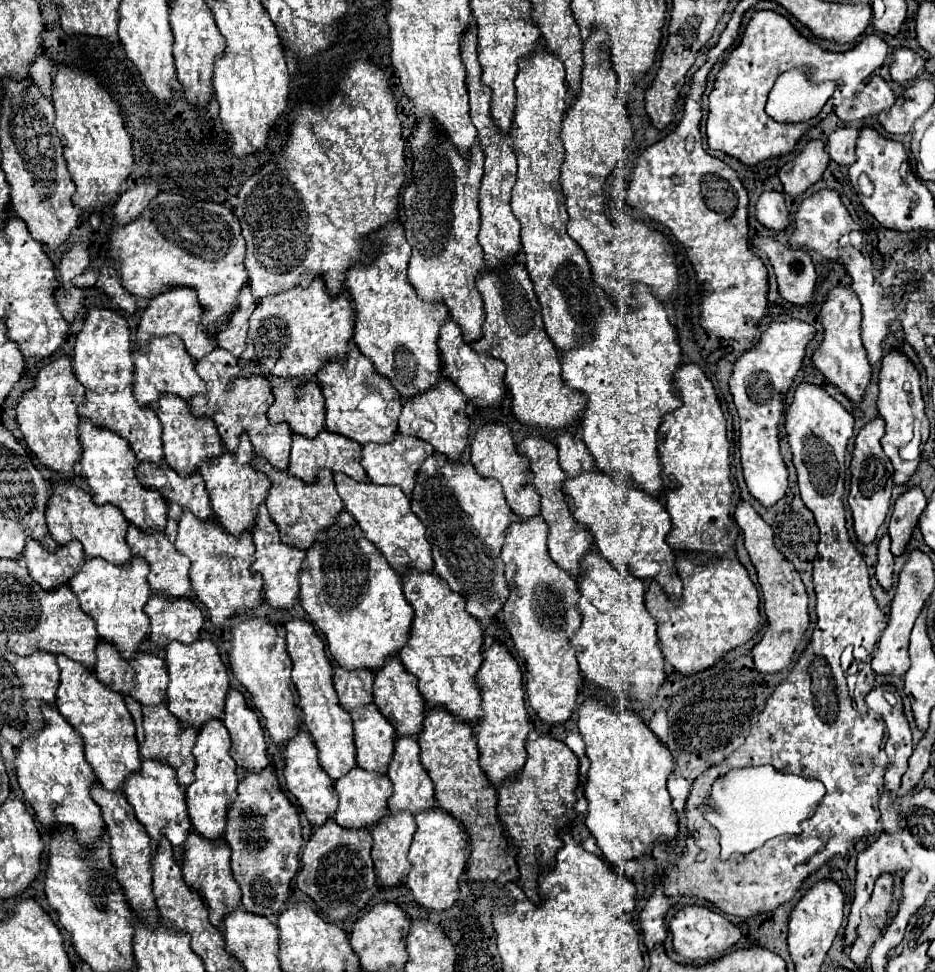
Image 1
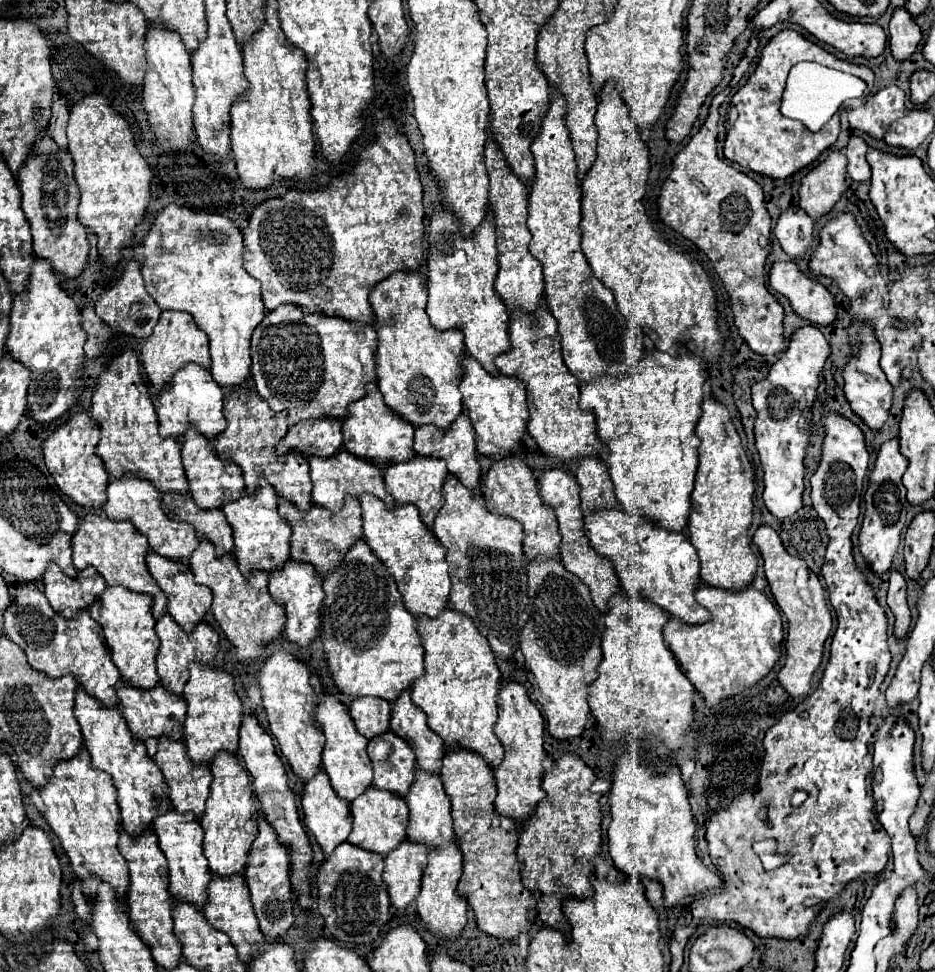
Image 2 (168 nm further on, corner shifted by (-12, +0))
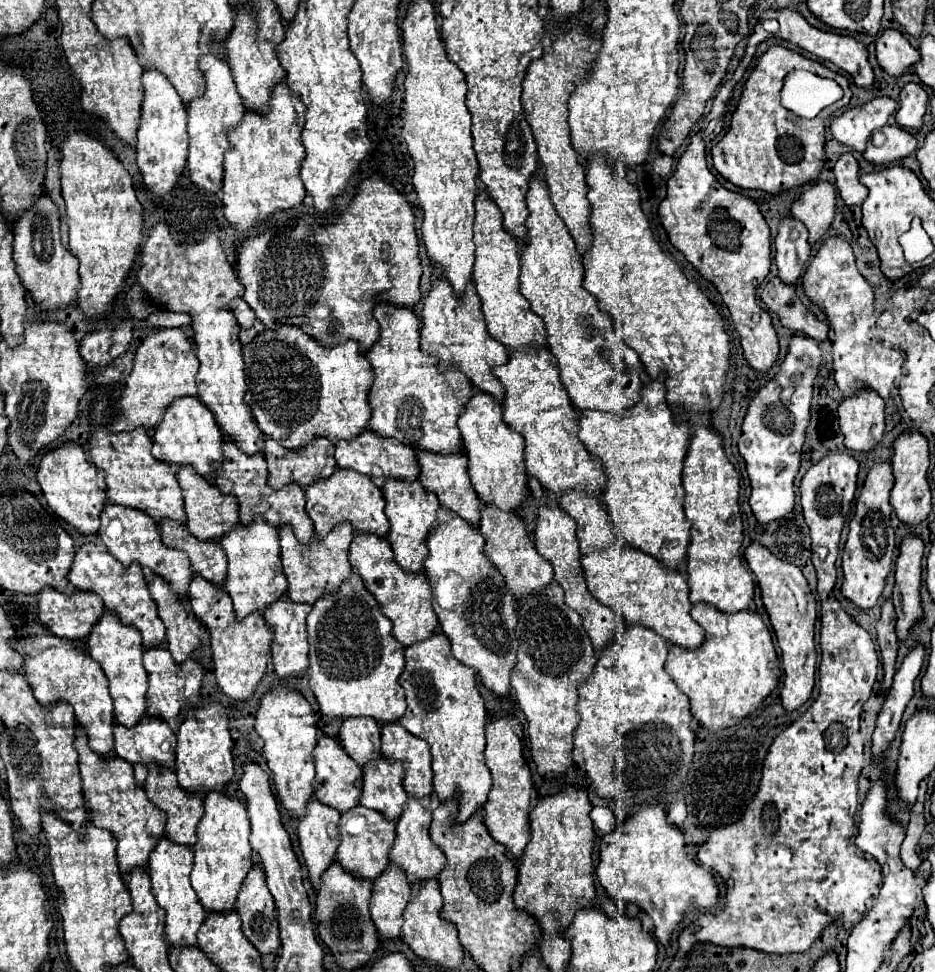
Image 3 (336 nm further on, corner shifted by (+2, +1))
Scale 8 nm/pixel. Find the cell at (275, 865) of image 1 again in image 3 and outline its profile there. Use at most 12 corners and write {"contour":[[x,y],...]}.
{"contour":[[260,867],[236,899],[244,935],[260,953],[280,947],[276,907]]}

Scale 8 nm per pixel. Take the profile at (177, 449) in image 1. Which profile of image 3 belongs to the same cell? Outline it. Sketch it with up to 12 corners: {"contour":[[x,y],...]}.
{"contour":[[190,467],[178,471],[190,533],[220,541],[238,501]]}

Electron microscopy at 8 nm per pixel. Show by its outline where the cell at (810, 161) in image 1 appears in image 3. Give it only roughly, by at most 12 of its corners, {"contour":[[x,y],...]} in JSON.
{"contour":[[812,183],[792,205],[794,219],[820,241],[832,221],[836,189]]}

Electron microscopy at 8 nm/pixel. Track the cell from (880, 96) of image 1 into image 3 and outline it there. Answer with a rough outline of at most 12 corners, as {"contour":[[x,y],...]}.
{"contour":[[874,97],[832,119],[834,139],[864,153],[894,99]]}

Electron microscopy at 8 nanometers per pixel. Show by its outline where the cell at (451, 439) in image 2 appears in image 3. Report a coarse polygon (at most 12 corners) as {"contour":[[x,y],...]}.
{"contour":[[418,451],[420,483],[440,507],[480,527],[468,459]]}

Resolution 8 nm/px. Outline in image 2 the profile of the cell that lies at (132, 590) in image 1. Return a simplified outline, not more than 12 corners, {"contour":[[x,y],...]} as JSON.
{"contour":[[106,586],[88,608],[128,684],[158,684],[154,598]]}

